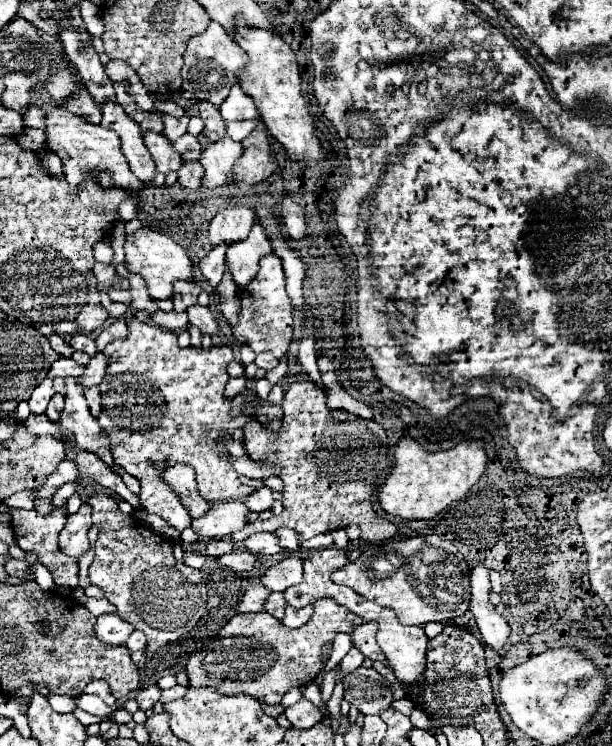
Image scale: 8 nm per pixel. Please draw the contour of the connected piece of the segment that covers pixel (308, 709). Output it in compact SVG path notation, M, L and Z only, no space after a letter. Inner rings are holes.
M302 698L298 704L286 708L286 718L290 720L290 724L298 730L308 730L312 728L316 722L322 720L322 712L306 698Z

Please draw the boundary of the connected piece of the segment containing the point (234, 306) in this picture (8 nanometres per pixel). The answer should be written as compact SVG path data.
M226 272L222 282L216 288L220 296L220 312L228 320L230 326L236 326L238 312L240 312L240 288L234 284L232 276Z

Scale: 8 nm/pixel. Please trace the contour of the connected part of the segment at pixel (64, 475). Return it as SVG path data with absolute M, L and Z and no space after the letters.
M64 460L64 462L58 466L58 470L56 470L54 474L50 474L48 478L52 478L52 484L46 488L46 492L48 492L48 496L54 496L56 490L58 490L62 484L72 482L72 478L76 478L76 466L72 466L70 460L68 460L68 462Z

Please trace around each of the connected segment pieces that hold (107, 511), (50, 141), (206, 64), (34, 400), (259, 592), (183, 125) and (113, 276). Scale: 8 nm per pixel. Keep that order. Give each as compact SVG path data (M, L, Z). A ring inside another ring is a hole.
M96 492L86 502L92 505L92 522L100 530L96 540L96 556L88 568L90 582L104 590L104 596L110 604L116 606L118 616L122 620L144 632L148 652L156 652L158 646L184 640L186 636L196 636L196 570L174 560L172 542L168 538L154 534L152 530L148 530L148 526L138 524L132 516L122 514L118 498L108 496L104 492Z
M64 106L58 108L50 108L46 110L46 148L54 154L58 154L58 158L62 160L62 170L64 176L68 180L68 184L76 186L82 184L86 180L94 180L98 178L102 172L110 172L110 176L114 178L116 186L124 186L124 188L132 188L136 192L142 192L146 186L130 172L128 162L120 150L120 140L118 136L104 128L104 126L94 126L84 122L84 118L70 114Z
M210 22L210 26L200 36L194 36L186 46L184 66L182 66L182 80L184 80L182 88L186 92L194 92L198 100L212 102L218 108L228 96L226 82L232 80L236 76L236 72L240 70L240 66L244 66L246 62L248 62L248 54L244 54L244 50L240 46L236 46L236 42L226 34L226 30L220 24ZM212 72L220 74L220 84L212 84L216 80L216 76L208 78L208 74L212 74Z
M46 378L46 380L32 392L32 396L30 396L30 400L28 400L30 412L32 412L32 414L44 414L50 398L52 398L54 394L56 394L56 392L54 392L54 388L52 388L52 380Z
M254 586L244 592L242 600L238 602L238 612L260 612L264 608L264 600L270 592L262 590L262 586Z
M160 114L162 116L162 122L164 122L164 136L168 140L176 140L180 138L182 134L186 134L186 128L188 128L188 116L184 118L172 118L168 114Z
M94 264L94 276L98 280L98 288L100 290L108 290L110 286L114 288L126 288L126 280L118 278L114 266L108 266L108 264Z

